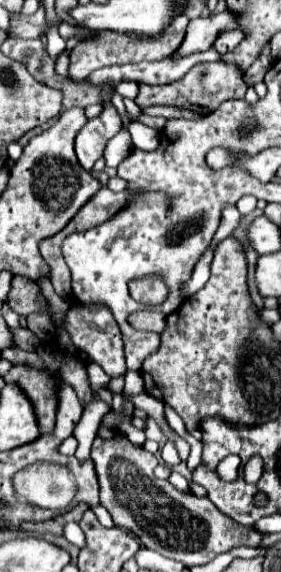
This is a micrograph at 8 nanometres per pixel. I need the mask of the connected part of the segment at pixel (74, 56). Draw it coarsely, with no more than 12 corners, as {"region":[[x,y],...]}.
{"region":[[187,16],[160,37],[99,31],[71,52],[69,80],[93,70],[159,62],[185,38]]}

